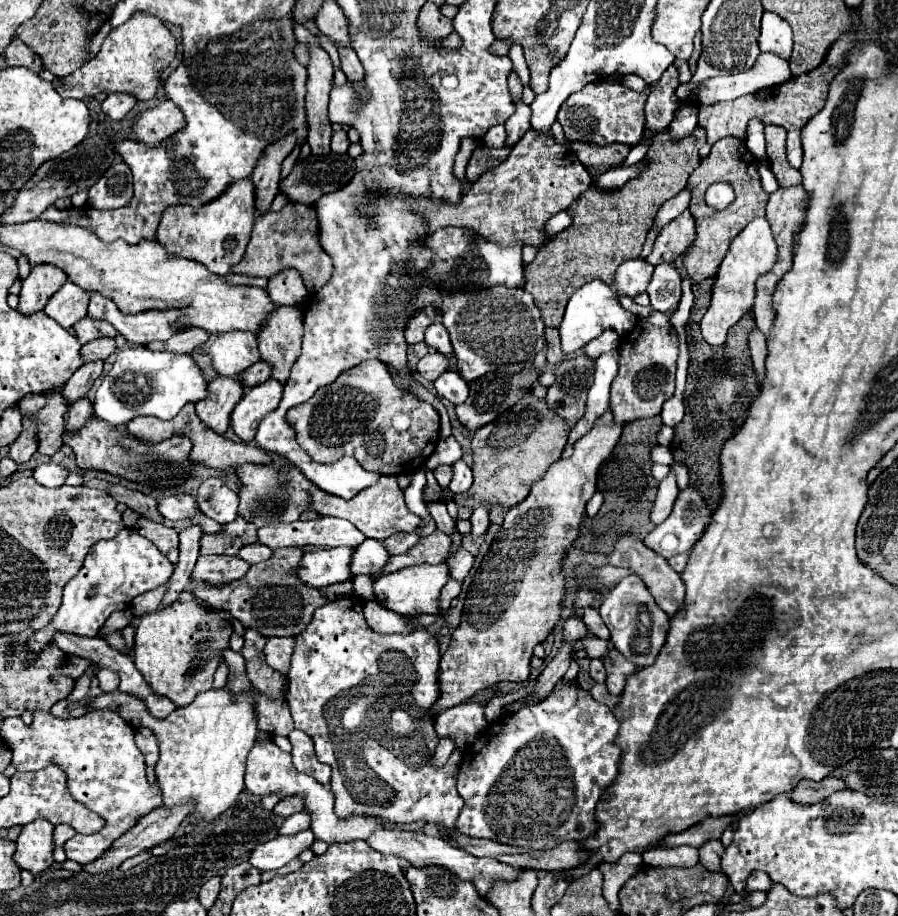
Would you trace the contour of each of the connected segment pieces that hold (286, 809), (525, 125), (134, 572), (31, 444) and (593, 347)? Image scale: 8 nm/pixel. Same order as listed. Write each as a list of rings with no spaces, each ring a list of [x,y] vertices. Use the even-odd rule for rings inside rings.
[[[287,796],[287,798],[283,798],[283,800],[275,806],[275,812],[277,812],[277,816],[287,818],[287,816],[291,816],[291,814],[301,812],[303,808],[305,808],[303,796]]]
[[[517,102],[517,112],[505,122],[505,130],[507,130],[507,142],[505,146],[515,146],[521,136],[531,128],[531,108],[523,102]]]
[[[124,528],[113,538],[101,544],[95,544],[85,558],[83,568],[75,578],[71,578],[63,590],[63,604],[51,624],[47,628],[37,630],[29,640],[29,660],[35,660],[37,654],[43,652],[45,644],[51,644],[55,634],[77,634],[77,636],[97,636],[99,628],[105,620],[117,612],[127,608],[135,596],[159,588],[173,574],[171,562],[157,550],[157,546],[145,538],[141,538],[132,528]]]
[[[23,420],[23,432],[9,448],[11,448],[9,458],[15,464],[23,464],[33,456],[33,452],[37,450],[37,440],[33,440],[33,432],[29,432],[29,420]]]
[[[607,330],[607,332],[601,334],[599,338],[591,340],[583,350],[585,350],[585,354],[587,354],[589,358],[595,360],[595,358],[599,358],[601,354],[611,352],[613,348],[617,348],[617,342],[619,342],[619,336],[613,334],[613,330]]]

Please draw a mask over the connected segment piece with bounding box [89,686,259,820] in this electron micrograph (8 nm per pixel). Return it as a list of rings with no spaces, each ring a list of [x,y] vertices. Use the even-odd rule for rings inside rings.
[[[227,686],[221,690],[211,688],[209,692],[197,696],[193,704],[173,710],[165,720],[155,720],[147,712],[147,706],[141,698],[119,690],[97,696],[89,702],[89,708],[109,708],[119,712],[119,716],[123,716],[129,724],[141,724],[153,730],[161,752],[155,774],[163,790],[165,806],[197,800],[197,810],[191,814],[191,818],[213,820],[223,814],[241,794],[245,760],[259,732],[251,692],[235,696]]]

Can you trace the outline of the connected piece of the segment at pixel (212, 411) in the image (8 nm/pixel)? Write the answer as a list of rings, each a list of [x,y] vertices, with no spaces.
[[[217,378],[209,382],[209,400],[197,404],[197,416],[201,422],[217,434],[225,434],[229,428],[229,416],[235,404],[243,396],[243,386],[237,378]]]

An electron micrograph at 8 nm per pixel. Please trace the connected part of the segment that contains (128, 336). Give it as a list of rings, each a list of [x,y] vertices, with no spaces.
[[[89,292],[89,318],[107,320],[127,342],[131,344],[151,344],[155,340],[169,340],[177,332],[189,328],[189,324],[179,324],[183,310],[145,310],[139,314],[123,314],[109,298],[99,292]]]

